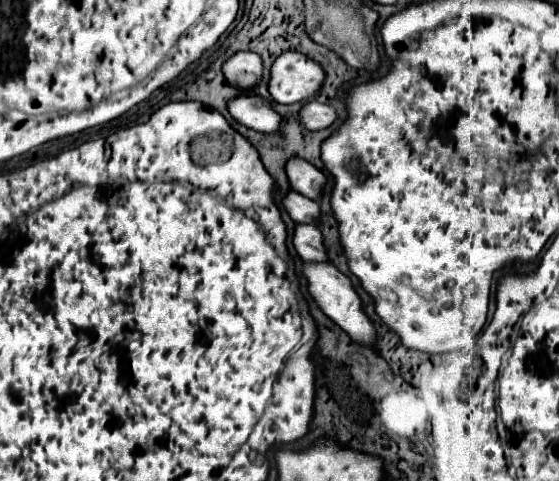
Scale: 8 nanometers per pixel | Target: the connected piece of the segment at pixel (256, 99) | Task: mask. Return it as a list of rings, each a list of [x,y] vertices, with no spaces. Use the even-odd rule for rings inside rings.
[[[248,95],[248,97],[236,97],[228,103],[230,115],[260,133],[278,133],[282,129],[282,115],[276,113],[270,105],[270,101],[262,99],[260,95]]]

